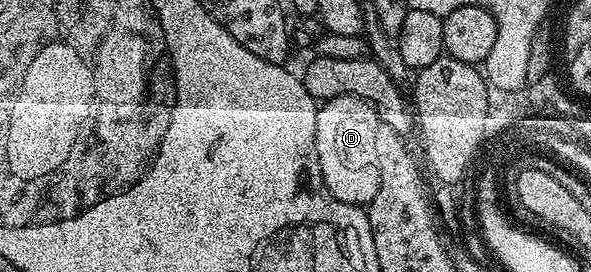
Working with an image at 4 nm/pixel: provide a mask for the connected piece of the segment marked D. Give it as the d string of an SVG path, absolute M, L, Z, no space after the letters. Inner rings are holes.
M356 96L329 98L318 105L315 135L317 162L327 189L339 199L350 201L358 198L368 202L375 195L378 186L375 141L379 124L379 116L373 106Z

